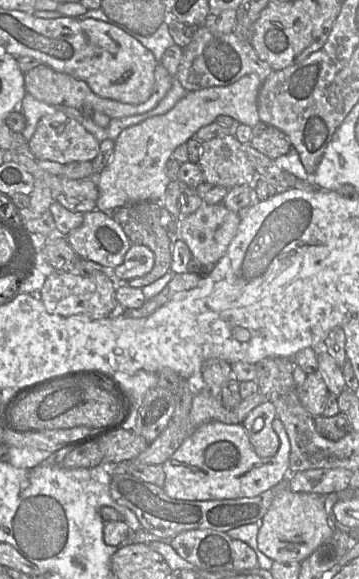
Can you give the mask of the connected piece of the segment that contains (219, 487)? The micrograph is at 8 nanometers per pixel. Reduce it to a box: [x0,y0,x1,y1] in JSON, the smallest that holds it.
[161,417,291,501]

